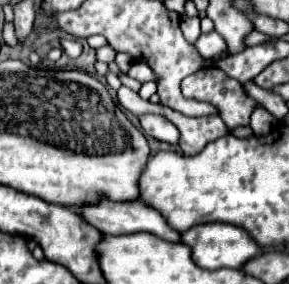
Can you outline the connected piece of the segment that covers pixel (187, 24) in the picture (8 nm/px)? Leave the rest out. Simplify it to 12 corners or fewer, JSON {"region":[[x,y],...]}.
{"region":[[183,16],[180,28],[192,44],[201,34],[200,18]]}

